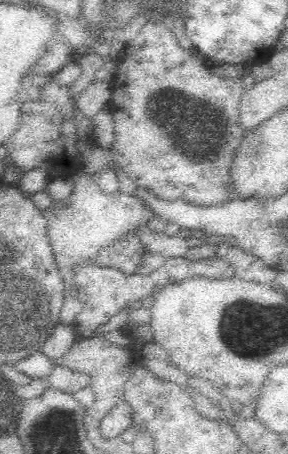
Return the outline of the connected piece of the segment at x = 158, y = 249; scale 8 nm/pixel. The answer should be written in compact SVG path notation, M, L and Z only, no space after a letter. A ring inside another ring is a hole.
M150 228L141 229L140 233L148 253L158 254L164 259L173 257L185 258L187 251L191 249L191 241L179 233L170 235L169 231L168 233L153 231Z

